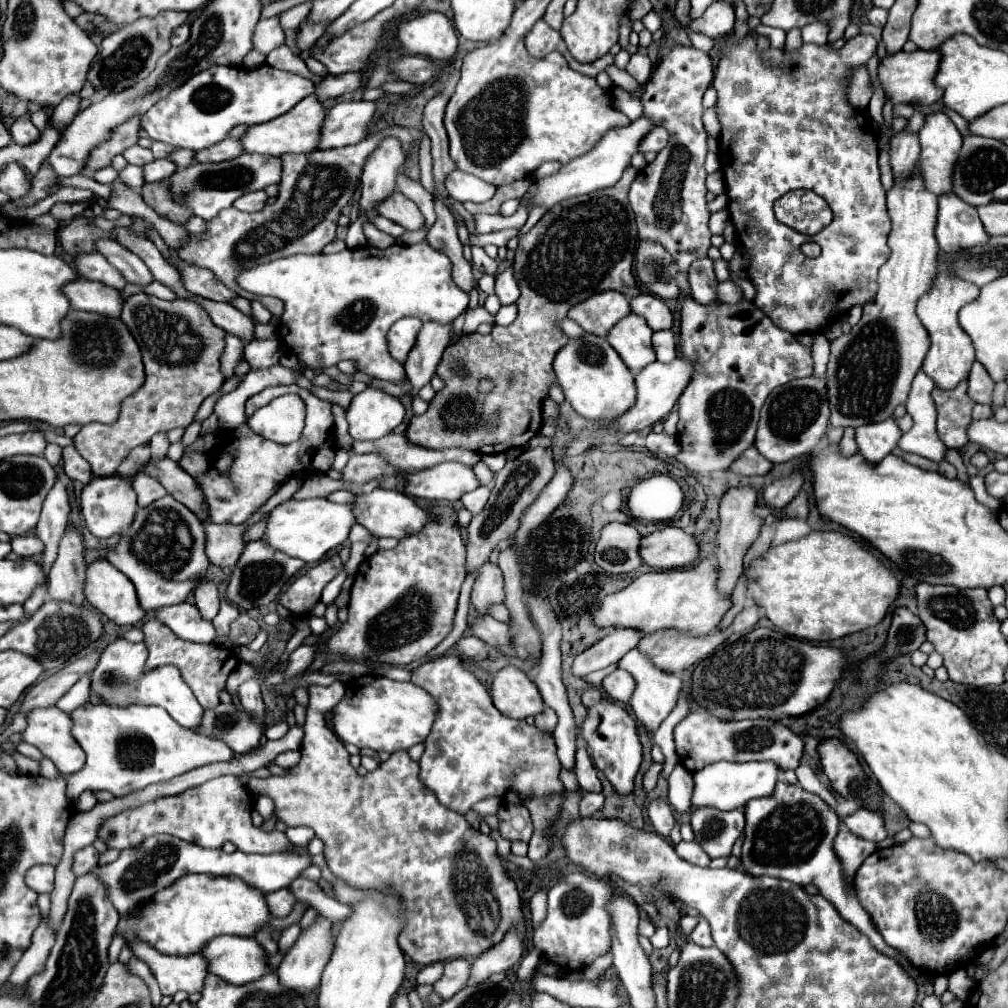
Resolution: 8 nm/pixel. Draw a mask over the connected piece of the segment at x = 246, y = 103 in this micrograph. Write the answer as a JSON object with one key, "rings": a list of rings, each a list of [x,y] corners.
{"rings":[[[211,65],[209,69],[193,75],[189,81],[173,89],[167,97],[143,113],[141,127],[155,141],[201,151],[223,141],[237,125],[251,127],[285,115],[289,109],[293,109],[293,105],[313,93],[315,85],[291,71],[281,71],[269,65],[261,65],[257,69]]]}

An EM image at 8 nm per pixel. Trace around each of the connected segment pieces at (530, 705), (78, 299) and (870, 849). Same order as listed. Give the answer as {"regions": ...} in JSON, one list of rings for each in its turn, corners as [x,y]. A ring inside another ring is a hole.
{"regions":[[[[513,665],[495,673],[491,697],[495,707],[513,719],[525,719],[543,711],[543,699],[537,685]]],[[[77,277],[75,281],[67,283],[63,293],[69,299],[71,309],[119,317],[123,307],[123,299],[117,289],[101,285],[99,281],[89,281],[85,277]]],[[[841,827],[833,844],[834,850],[845,869],[847,879],[851,881],[855,871],[861,867],[865,857],[869,857],[877,850],[877,845],[861,838],[856,838],[845,827]]]]}

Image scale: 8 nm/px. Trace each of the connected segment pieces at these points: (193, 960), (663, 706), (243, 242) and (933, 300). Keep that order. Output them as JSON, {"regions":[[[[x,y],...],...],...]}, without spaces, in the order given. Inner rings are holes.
{"regions":[[[[133,943],[131,949],[149,965],[161,995],[175,995],[177,991],[199,993],[203,989],[207,963],[201,955],[163,955],[147,943]]],[[[631,649],[621,661],[619,661],[619,667],[633,673],[635,681],[637,681],[637,687],[635,687],[635,693],[631,697],[631,707],[635,711],[635,717],[649,729],[649,731],[655,731],[661,721],[671,713],[671,709],[675,707],[677,703],[677,697],[679,697],[679,691],[681,691],[681,679],[679,675],[675,673],[665,673],[663,669],[657,669],[657,665],[653,665],[653,661],[649,661],[649,657],[645,657],[645,653],[641,653],[639,649]]],[[[387,127],[385,131],[371,133],[365,141],[339,149],[325,149],[313,153],[289,153],[283,155],[283,177],[281,191],[275,205],[267,205],[257,213],[243,213],[235,207],[221,211],[215,219],[209,221],[209,229],[205,237],[191,235],[187,247],[179,249],[177,255],[203,269],[211,269],[213,275],[223,281],[229,289],[235,289],[241,297],[253,301],[259,299],[267,305],[273,315],[283,313],[283,301],[275,297],[261,297],[249,293],[237,285],[237,273],[241,269],[251,269],[253,265],[261,265],[279,257],[289,257],[293,253],[321,253],[321,249],[335,239],[337,217],[341,209],[351,201],[357,185],[361,183],[361,169],[365,167],[367,157],[377,149],[377,143],[383,137],[397,137],[403,145],[405,155],[409,155],[411,143],[423,139],[423,131],[413,127]],[[289,203],[289,207],[287,207]]],[[[939,263],[939,273],[937,273],[937,281],[933,289],[919,299],[917,315],[931,337],[931,349],[923,361],[923,369],[935,381],[935,387],[939,389],[955,389],[961,381],[969,377],[969,369],[973,367],[973,361],[975,361],[975,347],[973,347],[973,341],[969,341],[967,333],[961,329],[957,321],[957,313],[963,305],[973,301],[977,295],[979,295],[979,289],[975,285],[961,281],[957,277],[951,277],[947,273],[947,265]]]]}

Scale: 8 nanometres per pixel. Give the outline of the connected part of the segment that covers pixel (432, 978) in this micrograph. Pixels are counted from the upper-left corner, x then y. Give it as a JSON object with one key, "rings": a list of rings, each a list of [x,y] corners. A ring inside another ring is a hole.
{"rings":[[[437,961],[437,963],[433,963],[433,965],[425,965],[425,967],[417,973],[417,983],[433,985],[441,975],[443,975],[443,963]]]}

